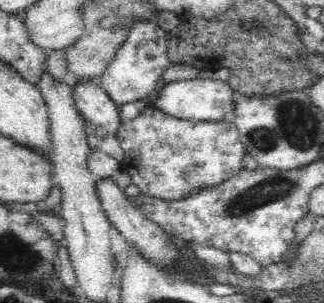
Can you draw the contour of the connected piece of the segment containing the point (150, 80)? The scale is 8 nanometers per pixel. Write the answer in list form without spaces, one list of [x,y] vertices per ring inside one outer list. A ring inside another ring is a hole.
[[[135,21],[127,33],[127,39],[121,43],[113,61],[99,76],[98,84],[117,105],[131,101],[141,101],[150,95],[162,76],[164,69],[171,65],[168,56],[168,40],[165,31],[156,22]]]

